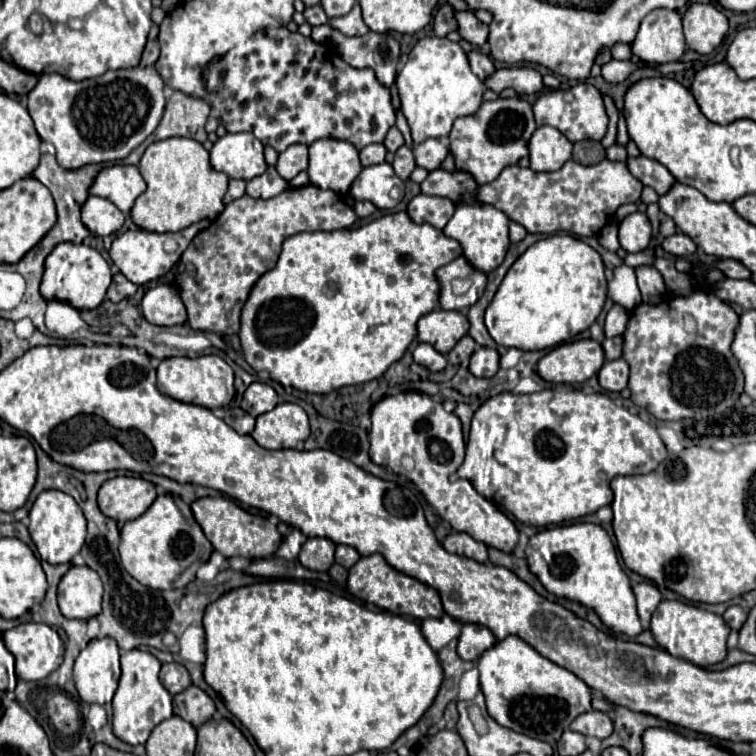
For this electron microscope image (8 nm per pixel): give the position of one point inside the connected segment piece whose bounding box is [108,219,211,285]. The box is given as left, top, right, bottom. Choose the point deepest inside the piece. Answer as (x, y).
(140, 255)

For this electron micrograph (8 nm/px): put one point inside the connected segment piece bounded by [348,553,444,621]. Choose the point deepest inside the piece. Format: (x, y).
(372, 580)

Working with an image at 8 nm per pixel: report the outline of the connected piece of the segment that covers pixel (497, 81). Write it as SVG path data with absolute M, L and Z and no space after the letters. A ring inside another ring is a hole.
M528 67L498 69L484 83L486 83L486 87L490 87L496 93L500 93L506 87L512 87L518 95L534 95L544 89L542 75L536 69L528 69Z

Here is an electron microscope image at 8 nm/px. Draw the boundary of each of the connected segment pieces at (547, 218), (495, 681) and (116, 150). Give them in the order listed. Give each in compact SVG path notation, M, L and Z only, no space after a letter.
M604 159L598 165L580 165L566 161L562 169L552 173L536 173L518 165L506 167L492 183L478 185L476 201L494 205L504 211L512 221L520 223L528 233L558 233L568 231L576 237L598 235L600 229L612 219L614 211L624 203L640 199L642 183L628 173L628 167L618 161Z
M508 635L486 649L478 661L480 689L486 697L488 715L502 727L556 745L568 725L582 713L592 711L588 685L568 669L552 663L516 635Z
M154 67L116 69L86 81L70 81L60 73L46 73L40 77L38 85L26 95L26 107L40 139L54 145L56 161L60 163L60 167L76 171L84 165L116 163L126 159L158 127L166 107L164 81Z

